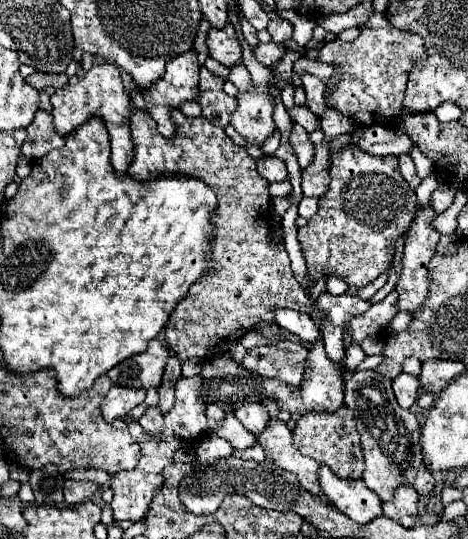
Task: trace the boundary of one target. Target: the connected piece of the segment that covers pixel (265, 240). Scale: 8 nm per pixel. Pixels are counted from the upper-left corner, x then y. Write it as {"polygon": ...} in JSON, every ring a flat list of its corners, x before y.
{"polygon":[[133,109,131,133,135,157,127,173,137,181,151,181,159,175,187,175,207,183,217,195,219,205,213,217,215,229,209,255,215,265,199,277,165,327,165,343,181,363,189,359,209,361,211,357,231,351,235,343,261,323,275,323,275,309,295,309,309,315,313,301,291,271,285,243,271,243,273,219,269,183,257,173,257,165,249,153,205,117,197,117,197,123,181,111,173,111,171,117,177,125,177,133,173,139,165,139,157,131,157,123,151,115]]}

